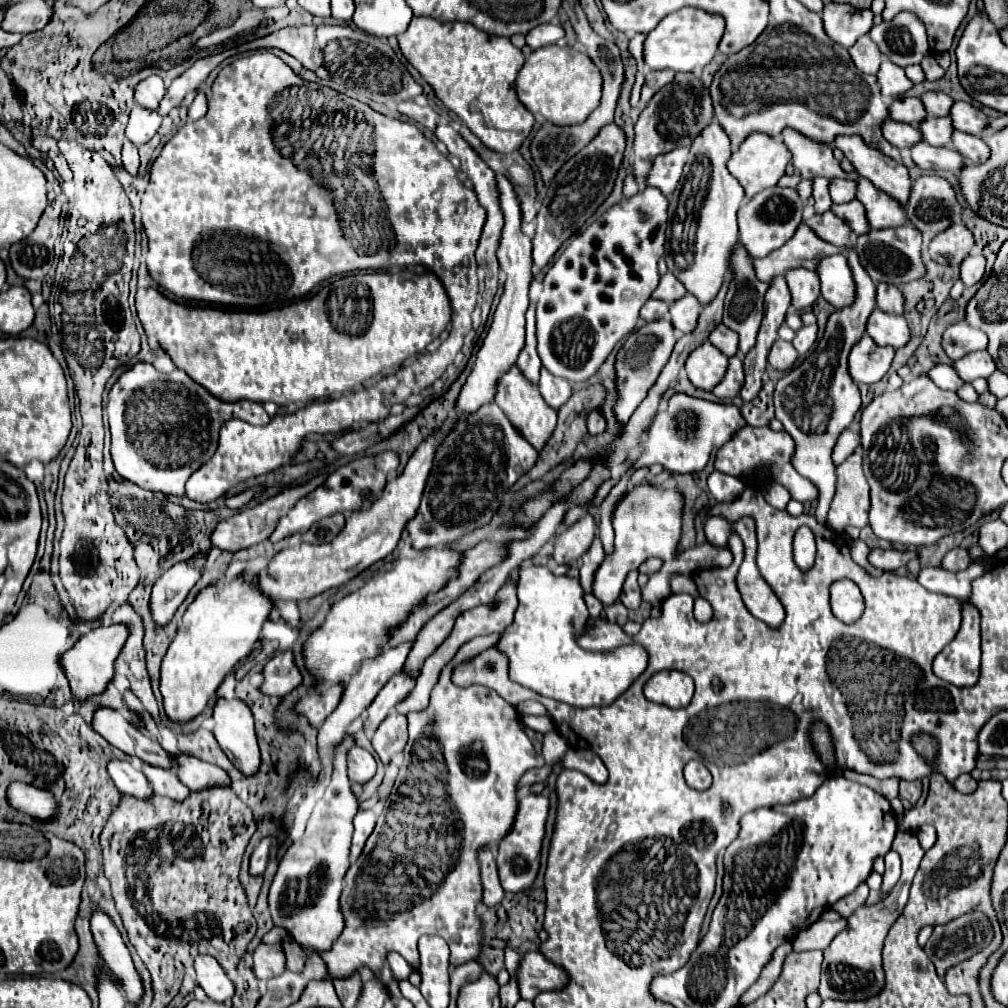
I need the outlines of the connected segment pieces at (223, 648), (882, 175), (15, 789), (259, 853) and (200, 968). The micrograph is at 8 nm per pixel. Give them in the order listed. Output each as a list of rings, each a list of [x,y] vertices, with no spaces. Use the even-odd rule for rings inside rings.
[[[238,574],[232,578],[226,578],[224,588],[208,586],[204,588],[196,600],[188,606],[182,626],[176,632],[176,638],[172,640],[164,660],[162,660],[162,672],[160,672],[160,692],[164,698],[164,712],[166,716],[176,722],[176,724],[188,724],[192,722],[198,714],[204,712],[208,700],[214,696],[218,684],[222,678],[236,666],[238,660],[246,658],[250,654],[252,644],[260,638],[262,624],[268,620],[268,614],[272,610],[272,600],[264,598],[262,592],[254,590],[254,580]]]
[[[836,136],[834,146],[844,152],[856,172],[868,178],[878,190],[906,204],[910,196],[910,178],[902,162],[884,156],[878,148],[864,144],[862,136]]]
[[[12,782],[6,790],[6,800],[14,810],[24,812],[40,822],[54,820],[60,810],[60,804],[52,796],[52,792],[26,782]]]
[[[266,836],[266,838],[262,838],[262,842],[256,846],[256,850],[252,852],[252,856],[250,856],[250,874],[252,874],[252,876],[258,876],[258,874],[262,874],[262,872],[266,870],[270,846],[272,846],[272,838]]]
[[[198,954],[194,960],[196,976],[198,976],[198,986],[204,988],[208,998],[216,1002],[226,1002],[234,996],[234,984],[226,976],[224,968],[216,962],[216,958],[208,954]]]

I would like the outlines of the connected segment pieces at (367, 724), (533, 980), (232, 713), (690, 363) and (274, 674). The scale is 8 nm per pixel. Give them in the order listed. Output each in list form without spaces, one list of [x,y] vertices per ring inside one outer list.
[[[398,672],[396,676],[392,676],[392,680],[380,690],[380,694],[376,696],[376,700],[368,706],[366,718],[364,718],[364,732],[366,736],[372,736],[376,732],[376,728],[380,726],[380,722],[394,710],[394,706],[404,700],[404,696],[408,696],[408,692],[412,692],[414,688],[414,680],[408,674]]]
[[[528,952],[518,968],[518,984],[520,996],[524,1000],[534,1000],[540,992],[564,988],[568,984],[568,974],[544,954]]]
[[[218,698],[214,704],[214,736],[222,750],[228,754],[230,762],[244,774],[254,774],[260,766],[260,750],[254,734],[254,716],[248,704],[240,698]]]
[[[708,340],[696,348],[686,360],[686,372],[690,382],[700,390],[712,390],[724,378],[728,368],[728,356],[708,344]]]
[[[290,650],[270,658],[262,670],[262,676],[264,676],[264,682],[260,690],[262,694],[268,694],[268,696],[286,696],[302,682],[302,676],[294,664]]]

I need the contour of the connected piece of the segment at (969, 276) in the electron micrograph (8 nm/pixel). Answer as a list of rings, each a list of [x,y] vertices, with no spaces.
[[[970,254],[964,262],[962,262],[962,270],[960,270],[960,278],[966,286],[974,286],[976,282],[982,280],[986,272],[986,258],[982,254]]]

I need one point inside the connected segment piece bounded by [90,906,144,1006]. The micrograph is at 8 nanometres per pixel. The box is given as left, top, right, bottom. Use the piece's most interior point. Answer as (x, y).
(111, 947)

